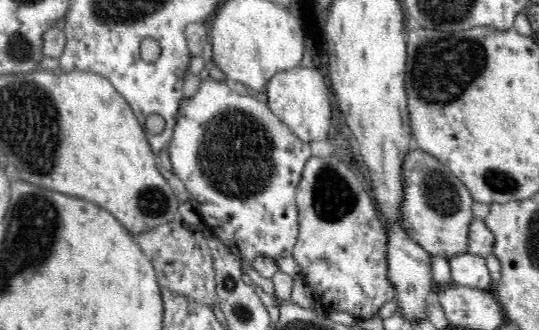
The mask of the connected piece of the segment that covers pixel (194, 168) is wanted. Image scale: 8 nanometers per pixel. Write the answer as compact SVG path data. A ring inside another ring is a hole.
M202 80L197 94L179 104L176 122L169 141L172 170L184 183L194 208L204 219L203 223L239 259L252 263L257 257L292 257L299 237L296 192L305 165L312 157L307 142L295 136L277 114L261 103L255 95L243 91L229 82Z

